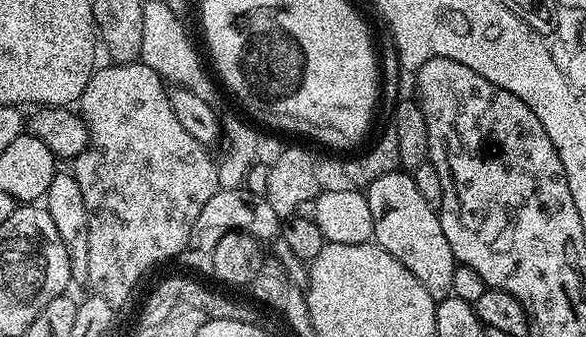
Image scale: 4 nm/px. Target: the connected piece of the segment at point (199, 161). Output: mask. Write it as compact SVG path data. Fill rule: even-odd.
M140 59L126 65L103 65L94 68L79 102L79 112L89 132L89 146L72 162L71 172L83 190L89 216L88 288L107 299L107 303L126 303L152 265L190 248L191 227L195 227L195 219L199 219L199 211L203 211L207 199L219 188L218 162L179 123L179 115L171 111L166 82L155 70Z

